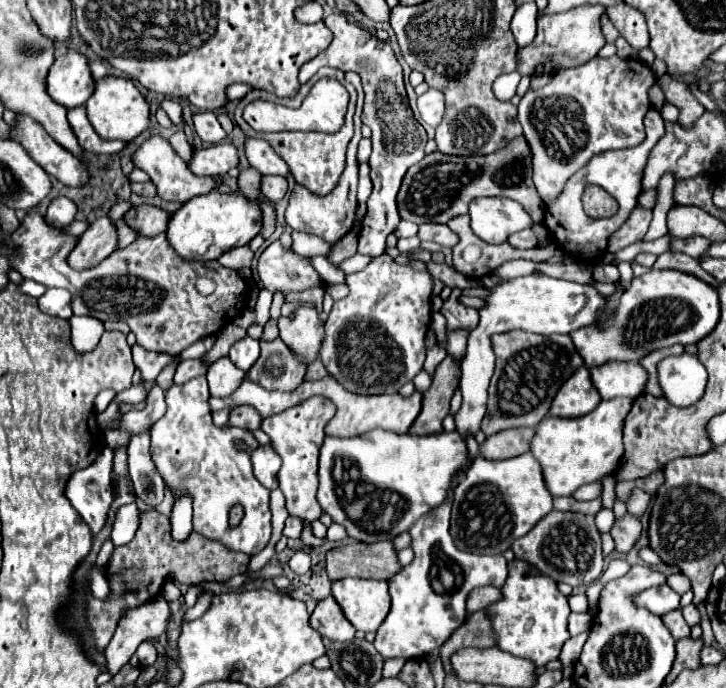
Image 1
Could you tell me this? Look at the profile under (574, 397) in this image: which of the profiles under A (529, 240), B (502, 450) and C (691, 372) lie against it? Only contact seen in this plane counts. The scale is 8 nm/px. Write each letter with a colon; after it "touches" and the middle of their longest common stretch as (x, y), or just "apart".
A: apart
B: apart
C: apart

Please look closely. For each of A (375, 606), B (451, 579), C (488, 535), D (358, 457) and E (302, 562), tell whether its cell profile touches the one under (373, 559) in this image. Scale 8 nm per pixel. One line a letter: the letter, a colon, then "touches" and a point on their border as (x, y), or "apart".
A: touches (360, 577)
B: touches (396, 574)
C: apart
D: touches (370, 542)
E: apart

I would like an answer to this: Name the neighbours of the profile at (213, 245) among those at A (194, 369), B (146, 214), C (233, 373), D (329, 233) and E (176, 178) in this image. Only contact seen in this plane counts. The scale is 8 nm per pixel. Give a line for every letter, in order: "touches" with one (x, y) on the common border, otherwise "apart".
A: apart
B: touches (167, 223)
C: apart
D: apart
E: touches (198, 195)

